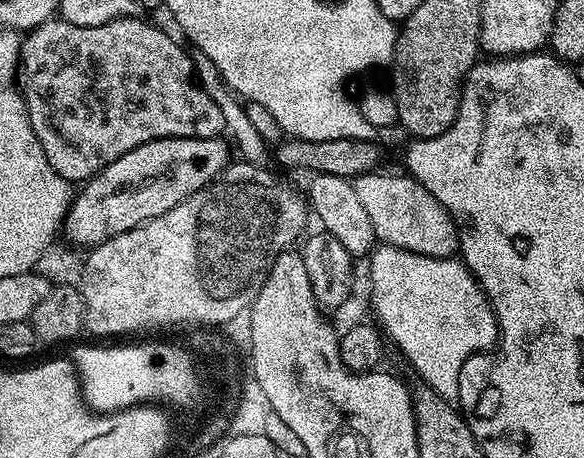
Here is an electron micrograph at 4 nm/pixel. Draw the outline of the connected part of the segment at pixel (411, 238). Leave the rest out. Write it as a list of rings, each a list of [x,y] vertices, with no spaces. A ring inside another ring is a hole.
[[[370,173],[360,176],[356,184],[360,204],[371,217],[374,233],[381,243],[390,243],[392,247],[407,249],[427,257],[452,259],[458,254],[457,224],[453,222],[449,211],[433,194],[408,174],[377,175]]]

